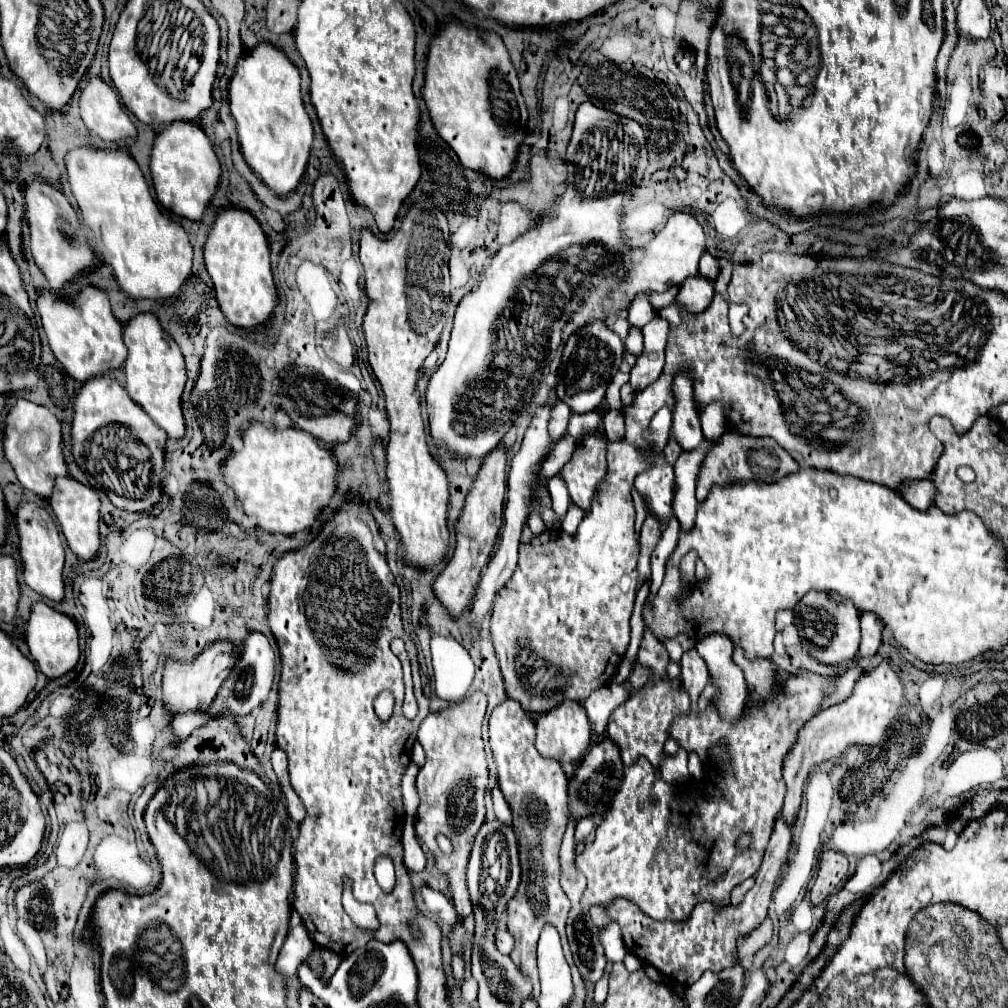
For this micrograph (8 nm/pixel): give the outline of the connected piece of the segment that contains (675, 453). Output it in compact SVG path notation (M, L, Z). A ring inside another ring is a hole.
M671 439L664 448L663 453L668 463L674 465L676 460L678 459L678 456L680 455L680 452L682 451L683 450L680 445L676 441Z

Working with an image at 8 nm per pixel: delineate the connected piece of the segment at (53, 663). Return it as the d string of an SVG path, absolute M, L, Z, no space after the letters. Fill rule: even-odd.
M36 602L32 606L32 614L30 614L28 628L26 628L26 642L28 642L30 654L32 654L34 662L38 664L40 672L50 680L64 676L66 672L74 670L78 664L80 646L78 646L78 628L76 628L74 620L52 610L44 602Z

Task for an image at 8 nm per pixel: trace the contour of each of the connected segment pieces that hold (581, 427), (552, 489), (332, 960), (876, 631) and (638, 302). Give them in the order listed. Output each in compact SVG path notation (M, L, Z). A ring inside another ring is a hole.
M592 410L592 414L572 414L570 424L568 424L568 434L574 436L576 440L590 436L596 432L596 426L602 422L604 412Z
M554 474L550 480L548 480L548 492L552 496L552 502L554 502L554 508L558 510L558 514L564 514L568 510L568 502L570 502L570 496L568 496L568 490L564 486L564 480L560 478L560 474Z
M320 948L320 955L322 959L322 968L324 968L324 976L323 978L328 981L334 972L336 972L336 968L338 968L340 964L340 958L336 956L331 950Z
M862 612L860 616L862 622L862 644L860 644L860 656L874 656L878 652L878 646L882 644L882 628L884 624L880 622L880 616L872 612Z
M640 294L638 298L635 298L632 302L632 306L628 308L628 324L630 326L636 326L636 328L642 328L646 326L652 318L654 318L654 308L650 306L648 302L648 296Z

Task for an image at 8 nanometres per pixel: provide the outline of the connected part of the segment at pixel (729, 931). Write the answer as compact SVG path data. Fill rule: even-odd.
M778 814L772 838L764 850L762 866L756 874L756 884L746 892L744 900L736 908L724 906L720 910L714 910L712 904L702 902L694 908L692 918L688 918L688 920L658 922L658 920L648 918L648 914L644 914L636 904L628 902L626 898L618 898L618 902L612 902L612 906L592 906L592 910L590 910L592 922L598 928L604 928L604 926L616 922L620 926L624 946L630 954L634 954L642 962L654 966L664 976L674 978L676 982L680 982L684 986L686 984L690 986L706 970L716 974L716 972L736 964L736 960L738 960L736 942L738 942L738 938L748 936L754 928L758 928L764 922L768 906L770 906L772 890L776 888L776 880L780 878L782 868L786 864L790 844L792 844L792 826L788 826L788 822L784 822L782 814Z

